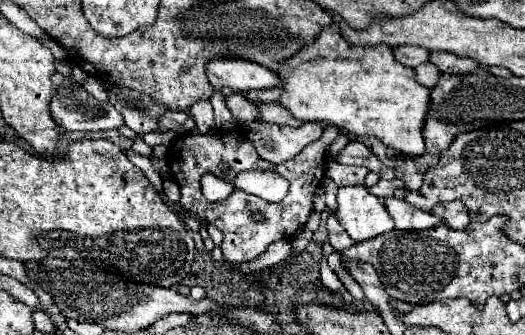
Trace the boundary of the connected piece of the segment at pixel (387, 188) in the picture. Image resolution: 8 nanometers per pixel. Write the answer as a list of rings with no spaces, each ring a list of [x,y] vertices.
[[[395,177],[395,179],[391,179],[391,181],[387,181],[387,179],[379,179],[379,183],[373,185],[369,191],[371,191],[373,195],[385,199],[385,197],[391,197],[397,189],[407,189],[405,181],[399,179],[399,177]]]

